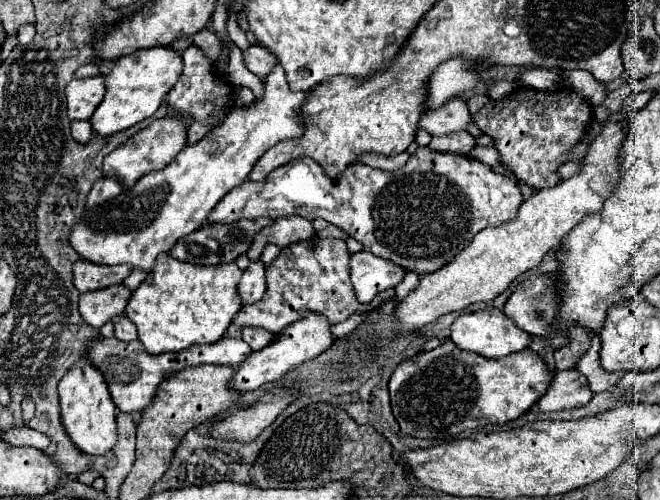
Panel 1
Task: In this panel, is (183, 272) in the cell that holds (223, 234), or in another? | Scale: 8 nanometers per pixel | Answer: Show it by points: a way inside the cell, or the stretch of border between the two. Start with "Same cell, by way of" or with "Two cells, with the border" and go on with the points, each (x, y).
Two cells, with the border (170, 254), (178, 261), (196, 265), (212, 266), (235, 261)

